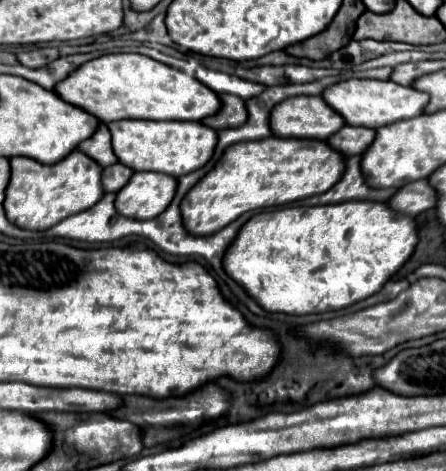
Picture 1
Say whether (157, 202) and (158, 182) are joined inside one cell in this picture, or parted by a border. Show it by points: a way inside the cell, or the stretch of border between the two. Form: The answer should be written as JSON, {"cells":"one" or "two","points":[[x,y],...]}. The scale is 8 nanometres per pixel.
{"cells":"one","points":[[165,198]]}

